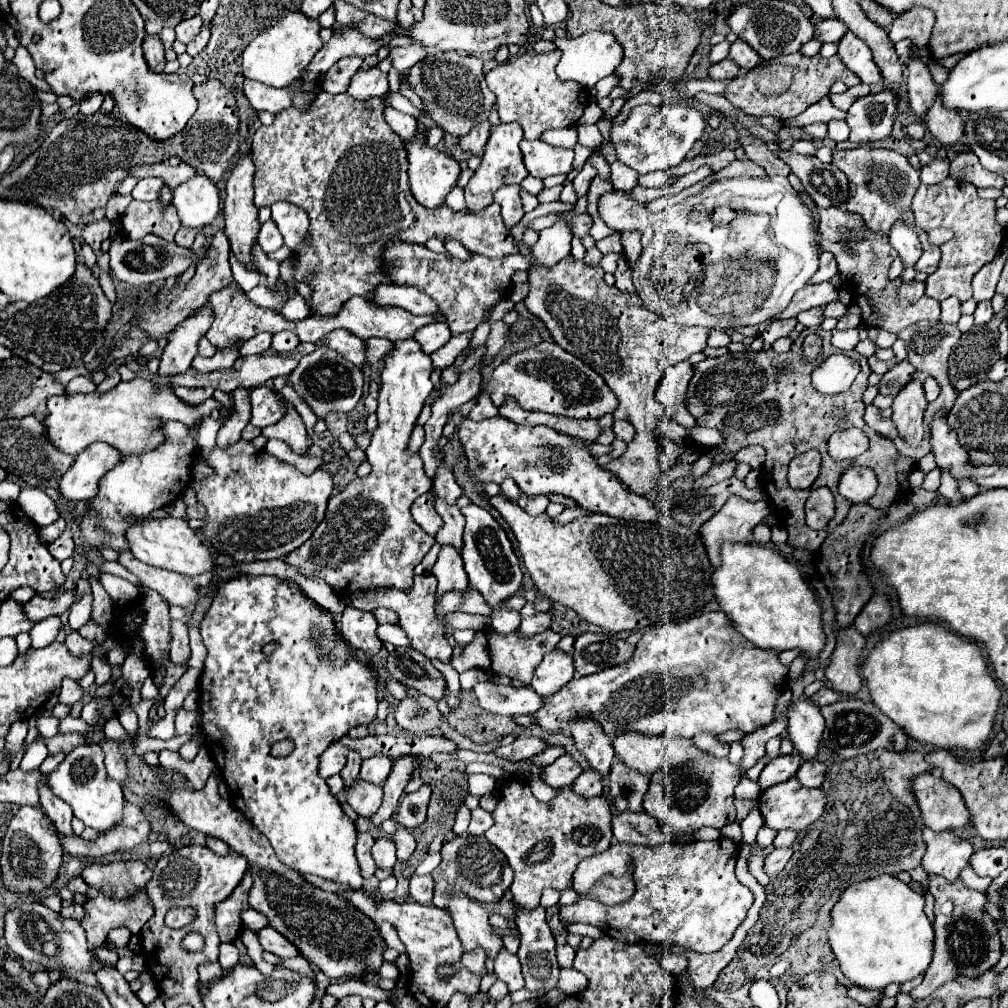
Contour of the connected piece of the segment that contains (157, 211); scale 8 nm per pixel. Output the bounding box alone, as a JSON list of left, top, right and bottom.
[121,200,181,242]

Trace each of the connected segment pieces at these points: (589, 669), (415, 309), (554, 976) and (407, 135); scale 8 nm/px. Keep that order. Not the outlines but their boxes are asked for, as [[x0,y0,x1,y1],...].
[[573,634,635,676],[371,284,437,314],[515,906,559,992],[385,108,421,140]]

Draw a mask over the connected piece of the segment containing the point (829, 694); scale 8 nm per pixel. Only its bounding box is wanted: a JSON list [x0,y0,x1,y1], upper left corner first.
[811,686,843,708]

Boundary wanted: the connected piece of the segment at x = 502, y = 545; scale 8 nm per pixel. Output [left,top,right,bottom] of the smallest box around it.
[461,504,523,606]

